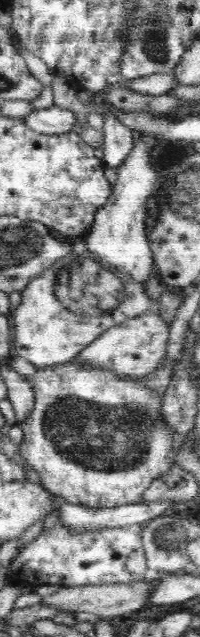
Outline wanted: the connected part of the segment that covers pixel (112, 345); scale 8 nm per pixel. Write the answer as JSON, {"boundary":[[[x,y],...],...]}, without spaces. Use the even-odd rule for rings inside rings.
{"boundary":[[[145,313],[108,329],[73,361],[79,361],[85,367],[107,369],[119,375],[121,379],[131,377],[135,381],[143,381],[148,374],[159,368],[161,361],[165,358],[169,334],[169,324],[163,321],[161,315]]]}

